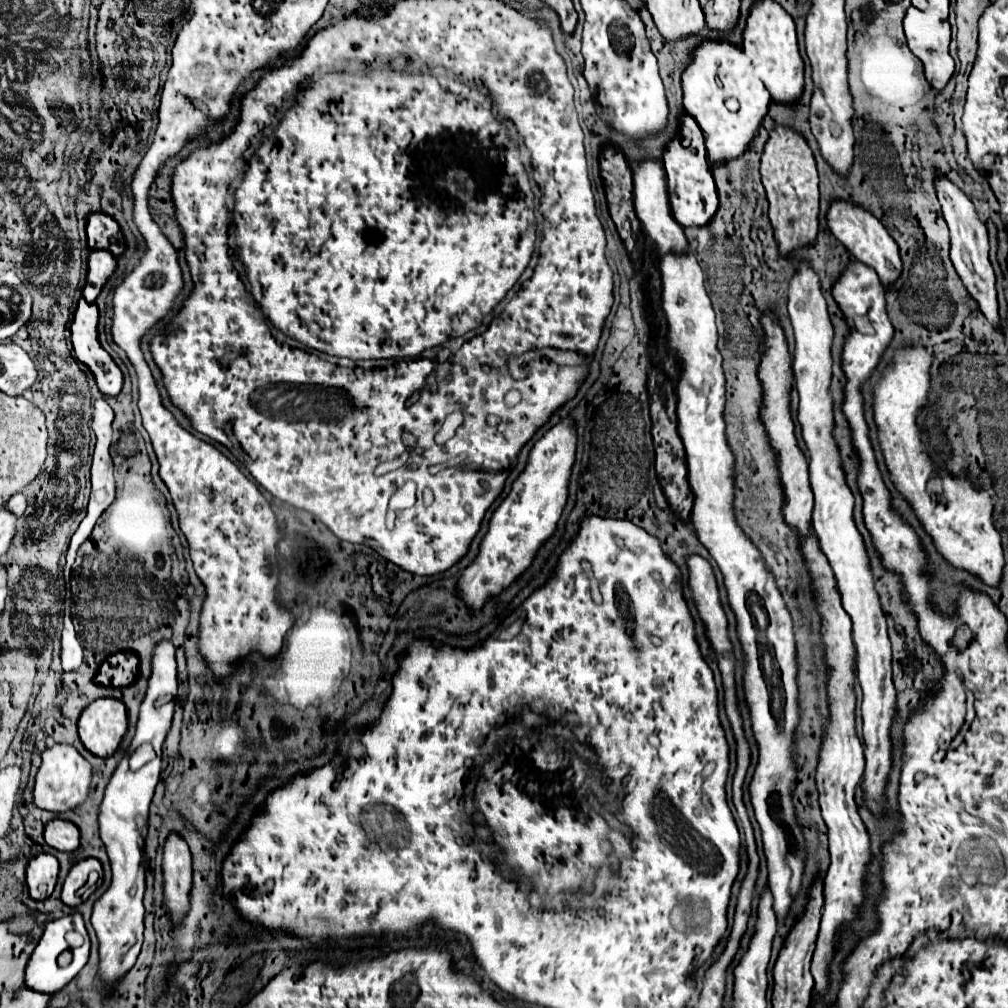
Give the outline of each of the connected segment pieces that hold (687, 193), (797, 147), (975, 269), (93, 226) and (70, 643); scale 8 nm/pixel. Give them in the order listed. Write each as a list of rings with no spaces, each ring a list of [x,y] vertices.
[[[687,112],[681,114],[679,134],[665,146],[663,166],[665,166],[665,174],[667,174],[671,214],[675,216],[677,224],[681,224],[683,228],[705,226],[715,216],[719,200],[717,200],[717,190],[715,190],[715,182],[711,176],[709,160],[707,160],[705,138],[703,138],[697,122]]]
[[[775,126],[761,154],[761,182],[769,200],[769,218],[775,228],[781,254],[789,254],[815,240],[819,230],[819,178],[807,140],[793,128]]]
[[[935,174],[933,178],[935,182],[935,190],[937,190],[937,198],[943,210],[943,218],[951,230],[951,260],[953,266],[957,270],[957,274],[961,276],[963,284],[967,286],[969,294],[977,300],[981,312],[985,314],[985,318],[993,324],[999,326],[999,312],[997,312],[997,292],[995,292],[995,274],[993,274],[993,266],[989,262],[989,242],[987,242],[987,226],[985,222],[979,220],[977,210],[973,208],[971,200],[943,174]]]
[[[93,212],[87,216],[87,244],[91,250],[103,248],[115,256],[125,250],[119,224],[103,212]]]
[[[71,602],[63,608],[63,630],[61,630],[61,666],[65,672],[77,670],[83,662],[83,646],[79,644],[77,632],[71,620]]]

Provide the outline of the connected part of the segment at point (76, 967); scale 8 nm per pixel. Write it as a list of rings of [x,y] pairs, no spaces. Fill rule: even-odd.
[[[71,914],[71,916],[63,916],[59,920],[53,920],[45,926],[45,932],[39,940],[39,944],[35,946],[33,954],[29,956],[29,962],[25,966],[25,986],[31,988],[31,990],[37,990],[37,992],[43,992],[43,994],[53,994],[53,990],[61,990],[63,986],[67,986],[67,982],[71,982],[79,970],[85,966],[89,958],[89,938],[87,938],[87,930],[85,930],[85,924],[83,924],[83,918],[81,914]],[[69,930],[75,930],[79,932],[83,938],[85,938],[85,944],[77,950],[73,950],[73,960],[67,968],[59,968],[57,966],[57,956],[63,952],[63,950],[69,950],[69,944],[65,940],[65,934]]]

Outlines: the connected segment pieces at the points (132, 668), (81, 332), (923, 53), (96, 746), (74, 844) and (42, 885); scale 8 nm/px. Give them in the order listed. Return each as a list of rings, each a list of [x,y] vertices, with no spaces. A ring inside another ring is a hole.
[[[115,652],[105,662],[99,666],[99,672],[95,676],[97,684],[109,686],[113,684],[115,688],[123,688],[131,684],[137,678],[139,670],[139,660],[131,652]]]
[[[81,298],[69,322],[71,332],[69,340],[75,358],[83,362],[95,376],[101,394],[117,396],[123,388],[123,374],[97,340],[97,320],[99,320],[97,306]]]
[[[911,6],[903,18],[903,28],[905,28],[905,36],[907,36],[907,44],[909,50],[923,62],[925,66],[925,78],[927,82],[935,88],[935,90],[943,90],[945,84],[949,82],[949,78],[953,76],[953,68],[955,62],[949,56],[949,38],[951,38],[951,26],[947,20],[937,20],[927,16],[925,12],[917,10],[915,6]]]
[[[119,700],[91,702],[79,716],[79,738],[95,756],[111,756],[127,732],[127,710]]]
[[[59,818],[51,820],[45,826],[43,838],[51,848],[61,852],[73,852],[75,848],[79,848],[79,830],[73,822],[67,820],[59,820]]]
[[[41,852],[27,864],[27,888],[33,900],[45,900],[51,896],[59,874],[59,862],[53,854]]]

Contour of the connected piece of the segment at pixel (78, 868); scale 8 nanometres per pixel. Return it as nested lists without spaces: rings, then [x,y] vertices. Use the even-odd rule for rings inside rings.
[[[85,858],[85,860],[77,862],[77,864],[69,870],[69,874],[67,874],[67,878],[65,878],[65,884],[63,884],[63,896],[65,896],[63,902],[65,902],[67,906],[79,906],[79,904],[83,902],[81,896],[77,896],[77,890],[87,884],[87,878],[89,878],[91,872],[103,874],[101,862],[95,860],[95,858]],[[67,894],[69,894],[71,898],[67,898]]]

